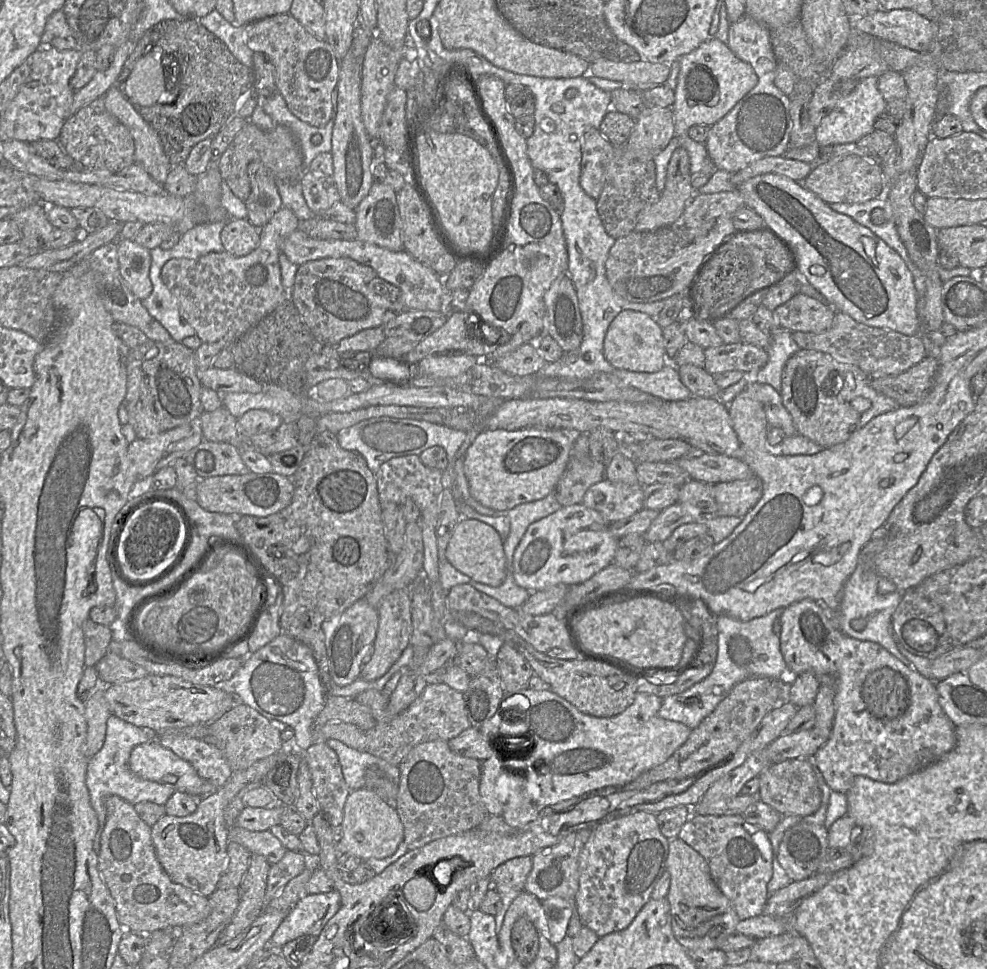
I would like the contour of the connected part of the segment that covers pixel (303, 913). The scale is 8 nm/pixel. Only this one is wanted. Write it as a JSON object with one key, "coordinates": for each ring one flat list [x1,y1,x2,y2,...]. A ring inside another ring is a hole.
{"coordinates":[[336,889,328,893,307,894,291,908,271,937,267,949,278,951,302,935,319,936,340,907,341,896]]}

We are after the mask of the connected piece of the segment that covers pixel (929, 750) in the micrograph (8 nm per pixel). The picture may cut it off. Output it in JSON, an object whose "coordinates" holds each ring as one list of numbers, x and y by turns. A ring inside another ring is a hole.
{"coordinates":[[803,599,791,604,784,609,779,621,781,623,781,633,779,635,781,652,793,676,810,672,816,675,819,680,827,674,832,674,836,677,836,692,834,697,835,717,832,727,832,735,829,739,827,739,825,744,815,752,812,759,812,765,814,764,820,770,825,782,832,791,846,794,851,788,854,779,858,776,864,776,872,780,888,784,896,783,937,761,955,747,956,726,946,716,944,710,942,709,938,699,936,683,933,680,924,677,914,668,906,666,879,644,872,641,854,639,845,635,837,627,833,619,827,615,827,611,824,611,822,604,814,600]]}

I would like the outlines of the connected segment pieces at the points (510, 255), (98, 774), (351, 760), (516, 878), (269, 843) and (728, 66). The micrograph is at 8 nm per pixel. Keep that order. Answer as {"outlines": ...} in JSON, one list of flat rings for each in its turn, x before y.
{"outlines":[[[483,75,477,79,477,85,483,100,484,108,496,125,503,147,511,162,516,181,516,194,512,203,512,213,507,227,507,237,500,254,487,266,482,276,465,295,461,296,458,310,475,312,469,315,476,334,476,321,479,326,479,336,484,341,494,339,492,332,497,331,505,337,505,342,493,353,485,356,482,361,493,363,526,343,533,343,545,331,546,295,553,282,568,273,568,251,562,228,560,213,545,201,539,192,539,186,534,181,534,167,527,154,527,139,522,137,515,127,515,118,510,113,505,99,505,83,496,76]],[[114,715,108,718,104,744,89,759,86,772,86,785,91,804,97,813,101,828,106,821,106,809,104,806,104,798,106,796,117,795,132,805,139,802,153,802,164,805,176,791,170,784,162,784,143,779,133,773,129,768,129,757,132,749,139,744,157,740,155,734,157,733,151,729,143,729]],[[327,739,325,743,336,752,344,780,351,792,365,788,367,770,381,771,394,784,399,784,400,769,398,766,391,765,367,752,360,752,337,739]],[[531,856,518,857,504,862,489,876,491,888,512,888,524,891,524,885,532,865]],[[232,826,228,829,228,839,244,846,251,855,263,856,271,865,279,862,287,851,269,830,249,831]],[[710,38,678,59,679,74,674,89,672,113,676,136,688,136,693,125,712,126,757,84,758,78,747,62,737,57,729,46]]]}

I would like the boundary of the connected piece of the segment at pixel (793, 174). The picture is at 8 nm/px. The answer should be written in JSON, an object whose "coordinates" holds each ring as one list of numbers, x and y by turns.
{"coordinates":[[767,157,757,160,748,167,731,176,731,184,735,189,748,179,761,174,779,174,802,184,809,175,812,166,809,163,786,157]]}

